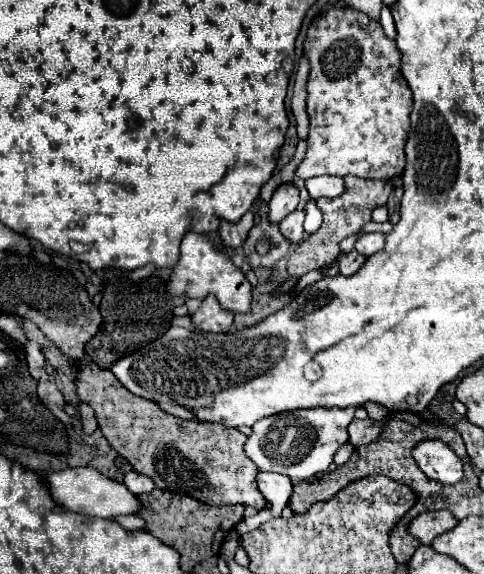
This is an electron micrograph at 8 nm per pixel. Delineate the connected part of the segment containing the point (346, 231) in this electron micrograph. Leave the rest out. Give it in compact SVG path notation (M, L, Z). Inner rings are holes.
M356 176L344 178L344 192L336 198L318 198L316 204L324 212L324 224L310 234L290 256L288 260L288 274L290 278L302 278L310 270L320 270L328 262L332 262L340 252L340 242L346 236L356 234L366 222L370 222L370 214L376 206L384 206L388 200L388 194L392 190L390 180L364 180Z

